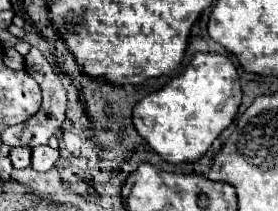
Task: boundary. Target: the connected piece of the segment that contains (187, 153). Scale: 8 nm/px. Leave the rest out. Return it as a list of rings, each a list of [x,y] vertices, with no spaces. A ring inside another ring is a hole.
[[[197,53],[181,75],[173,77],[161,91],[147,95],[135,105],[133,125],[165,161],[197,161],[231,125],[241,105],[241,97],[239,75],[233,61],[217,53]]]

